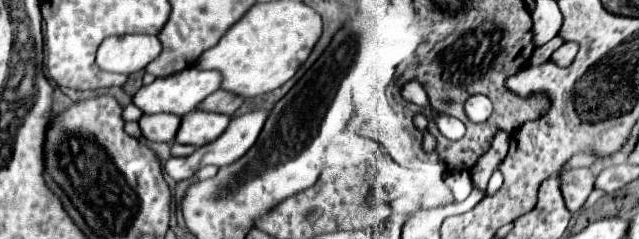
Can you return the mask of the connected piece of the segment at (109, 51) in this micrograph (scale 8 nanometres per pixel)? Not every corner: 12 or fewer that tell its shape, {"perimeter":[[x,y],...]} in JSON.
{"perimeter":[[153,35],[109,37],[97,49],[103,71],[131,75],[161,53]]}

